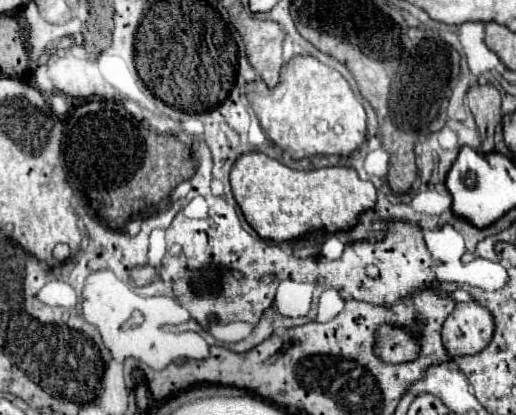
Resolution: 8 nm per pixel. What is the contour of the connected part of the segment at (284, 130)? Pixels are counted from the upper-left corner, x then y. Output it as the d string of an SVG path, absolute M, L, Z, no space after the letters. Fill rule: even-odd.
M309 55L293 57L287 65L283 65L281 81L275 89L269 89L261 79L249 83L247 99L251 103L251 109L259 117L263 131L269 135L269 139L277 147L287 151L293 159L303 159L303 157L313 157L313 155L349 155L365 143L367 115L365 115L363 105L355 97L347 79L339 71L317 61L315 57L309 57Z

